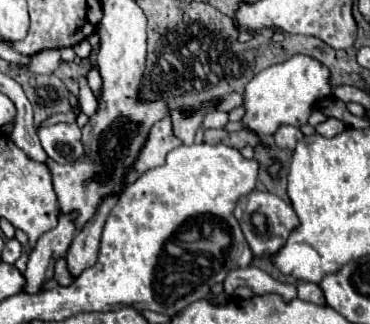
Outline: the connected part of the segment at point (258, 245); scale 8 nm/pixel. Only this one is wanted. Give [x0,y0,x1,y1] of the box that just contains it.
[235,191,299,259]

